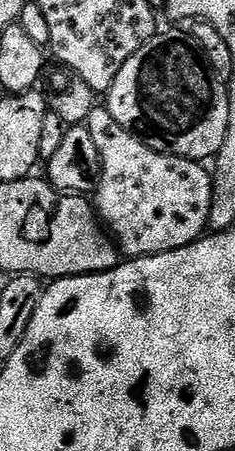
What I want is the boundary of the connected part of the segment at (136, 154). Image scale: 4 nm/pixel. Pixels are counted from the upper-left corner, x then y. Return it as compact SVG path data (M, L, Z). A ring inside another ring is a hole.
M105 107L94 108L84 124L102 160L96 212L127 258L176 251L207 232L214 202L214 179L203 162L152 151L141 139L124 131Z

